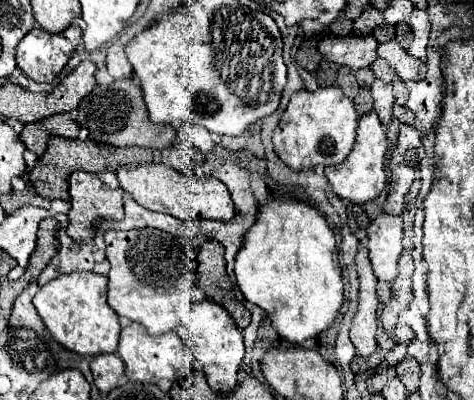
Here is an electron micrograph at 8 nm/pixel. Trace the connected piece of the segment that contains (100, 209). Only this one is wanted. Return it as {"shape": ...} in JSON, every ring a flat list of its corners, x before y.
{"shape":[[73,172,69,176,69,196,71,196,71,210,69,210,69,226,67,234,75,240,91,240,95,236,95,220,121,220,123,218,123,190,105,186,97,174,89,172]]}

